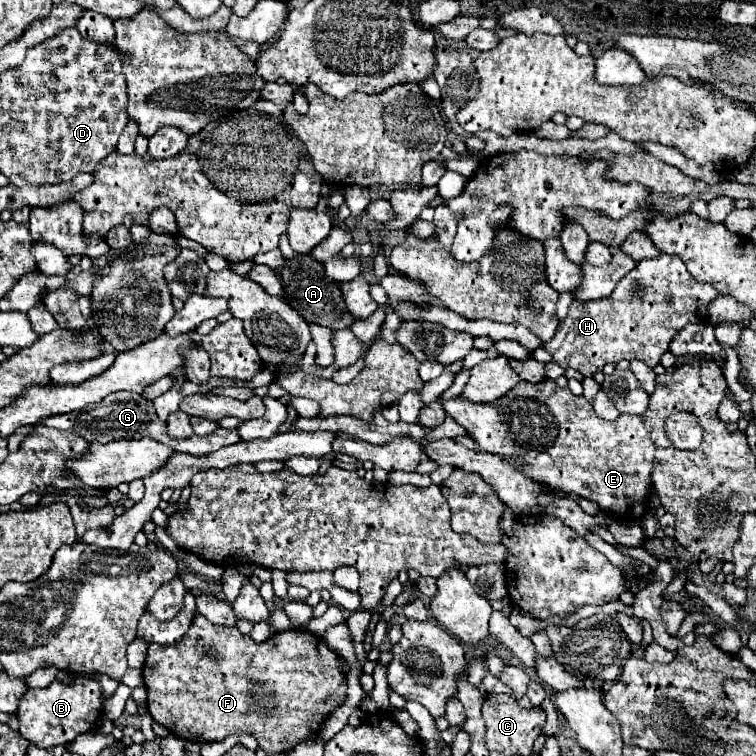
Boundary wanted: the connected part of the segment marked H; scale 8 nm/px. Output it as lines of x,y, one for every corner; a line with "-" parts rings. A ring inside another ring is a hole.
677,255
645,259
617,283
609,297
599,301
573,299
567,319
559,323
557,335
545,343
545,349
553,355
553,363
563,369
571,367
585,377
593,377
603,365
621,359
639,359
655,367
681,327
709,321
707,307
717,297
719,293
711,285
693,279
-
667,295
671,295
671,301
667,301

